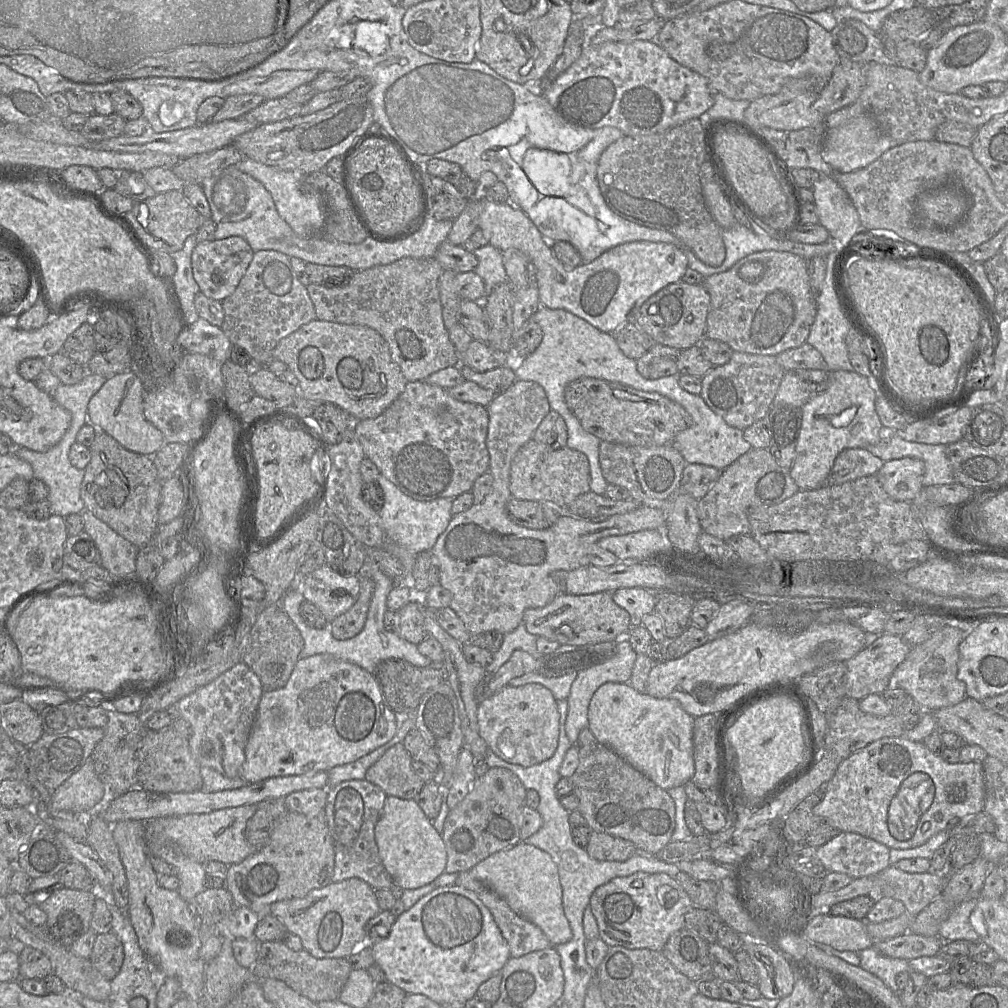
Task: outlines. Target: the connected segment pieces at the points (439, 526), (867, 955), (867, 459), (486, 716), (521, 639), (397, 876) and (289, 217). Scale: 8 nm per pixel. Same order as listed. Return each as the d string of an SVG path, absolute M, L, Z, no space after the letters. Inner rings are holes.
M379 475L376 481L384 492L384 503L378 513L381 526L387 538L392 542L404 546L416 555L431 550L453 517L451 507L454 498L419 501L404 494L397 486L382 475Z
M872 946L865 948L858 954L859 966L862 969L880 978L893 992L900 993L895 979L899 973L908 972L908 960L884 956Z
M866 448L844 449L835 458L823 486L842 484L863 476L875 475L883 463L884 461L870 453Z
M539 684L510 685L482 699L477 707L479 734L488 749L502 760L531 767L550 759L558 746L559 711L550 690Z
M523 623L519 624L516 629L504 634L500 648L493 653L492 662L485 668L486 673L495 673L509 660L515 650L524 651L537 658L544 655L538 652L536 641L537 636L530 634Z
M388 796L375 826L375 839L380 858L393 885L404 890L415 889L433 882L445 872L447 852L442 836L415 799Z
M244 158L235 166L264 185L270 193L280 217L296 235L309 237L322 230L326 219L326 209L318 192L306 191L305 176L307 175L267 166L249 158Z

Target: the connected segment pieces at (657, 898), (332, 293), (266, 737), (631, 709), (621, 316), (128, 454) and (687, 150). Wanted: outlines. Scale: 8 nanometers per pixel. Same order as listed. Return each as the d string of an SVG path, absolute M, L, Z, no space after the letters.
M636 872L599 886L590 897L589 907L597 921L599 937L609 947L662 951L669 937L684 928L685 914L694 904L674 877Z
M404 257L387 265L354 271L344 284L326 287L306 285L316 319L341 324L364 325L377 331L388 343L391 357L408 382L421 381L444 368L459 366L459 355L446 329L439 294L443 267L433 258Z
M328 654L302 658L284 687L264 691L239 775L247 783L256 783L272 777L328 772L389 742L401 723L401 716L387 705L375 674Z
M629 683L601 685L588 708L588 728L597 741L664 790L684 786L694 776L694 719L677 700L639 693Z
M484 197L479 218L478 229L489 240L489 244L502 253L507 250L518 250L525 254L535 267L535 277L541 306L550 309L563 309L579 318L584 319L602 332L612 334L625 322L628 322L629 313L643 301L657 293L665 286L681 282L688 268L688 260L684 252L672 243L633 241L617 245L588 264L582 264L574 269L567 269L554 255L551 245L533 221L520 208L511 203L497 203Z
M97 428L90 451L91 460L81 484L81 497L86 510L139 548L151 544L159 526L158 509L162 494L162 482L153 460L127 450Z
M699 118L691 119L661 133L623 135L601 154L597 164L597 181L606 205L614 214L641 226L669 232L691 249L702 262L710 266L719 266L726 257L723 228L715 221L705 204L700 180L701 166L708 160L707 136Z

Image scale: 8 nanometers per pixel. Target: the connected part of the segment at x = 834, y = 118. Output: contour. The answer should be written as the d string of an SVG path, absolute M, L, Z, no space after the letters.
M859 102L837 110L825 119L827 130L821 154L835 172L850 173L865 168L898 145L880 129L875 118Z

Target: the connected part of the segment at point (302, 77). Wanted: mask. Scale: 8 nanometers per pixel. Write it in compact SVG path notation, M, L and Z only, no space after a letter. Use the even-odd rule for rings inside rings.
M280 70L264 77L254 77L227 86L222 93L225 98L232 95L257 94L265 101L287 96L297 87L312 82L319 70Z

